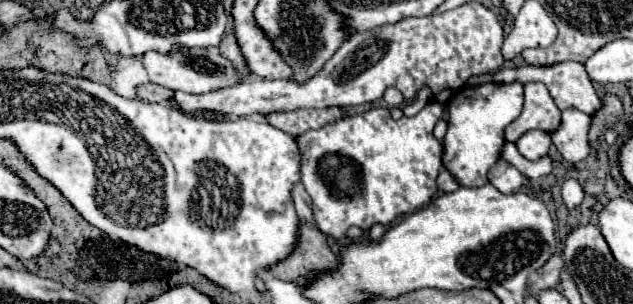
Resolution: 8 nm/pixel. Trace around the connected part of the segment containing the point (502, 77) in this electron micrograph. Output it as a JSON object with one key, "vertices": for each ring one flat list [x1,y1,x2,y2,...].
{"vertices":[[560,62,560,64,552,64,552,66,544,66,544,68,536,68,536,66,522,66,522,68,502,68,494,74,494,82,500,84,510,84,510,82,542,82,546,84,552,100,556,102,556,106,560,110,566,108,578,108,586,114,594,114,600,108,600,98,592,86,592,80,588,78,586,70,582,64,578,62]]}

